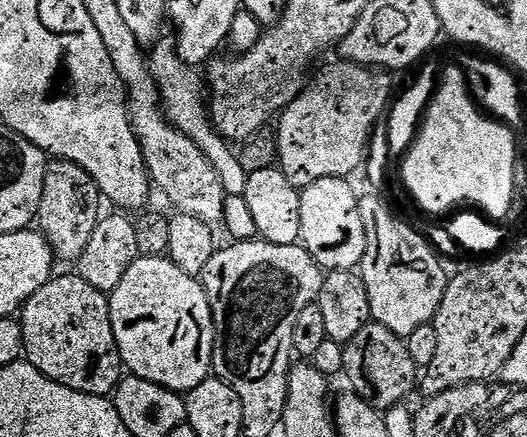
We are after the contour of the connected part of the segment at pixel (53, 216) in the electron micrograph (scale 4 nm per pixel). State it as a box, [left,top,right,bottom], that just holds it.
[35,158,103,262]

